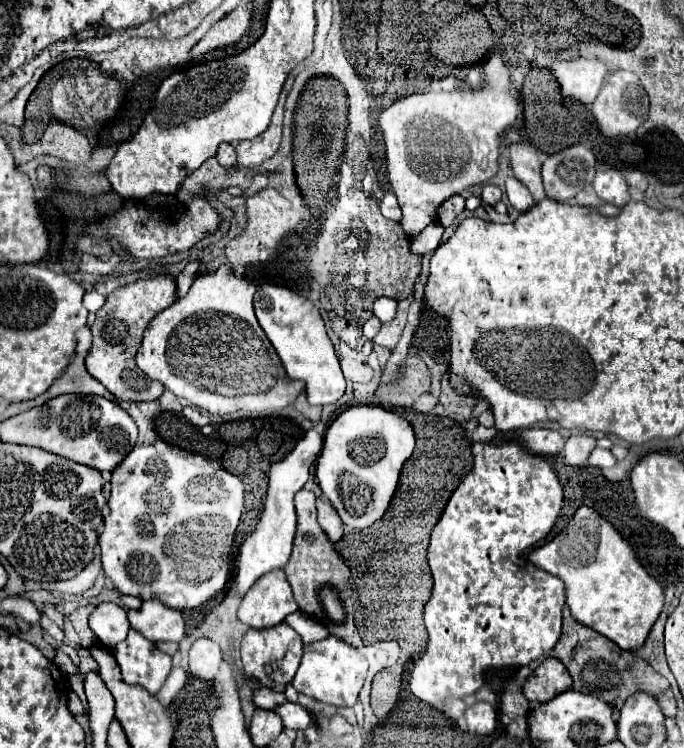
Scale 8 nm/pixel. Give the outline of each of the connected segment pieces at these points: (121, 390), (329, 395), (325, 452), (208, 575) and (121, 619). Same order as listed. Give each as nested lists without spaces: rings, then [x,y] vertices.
[[[158,274],[152,278],[136,280],[132,284],[126,284],[118,290],[114,290],[106,304],[98,310],[96,320],[92,324],[94,342],[90,348],[90,354],[86,356],[86,368],[88,372],[102,382],[118,400],[134,400],[134,402],[150,402],[158,400],[164,392],[164,386],[160,382],[150,380],[138,366],[136,366],[136,352],[142,344],[142,334],[148,326],[148,322],[168,308],[176,300],[176,282],[168,274]]]
[[[262,284],[256,288],[254,310],[264,334],[276,348],[288,376],[306,382],[308,402],[314,406],[338,402],[338,398],[344,394],[346,382],[334,346],[326,336],[326,326],[320,310],[308,298],[274,284]]]
[[[356,404],[356,406],[346,406],[334,416],[332,424],[324,434],[322,452],[316,460],[316,478],[324,496],[332,502],[332,506],[338,510],[342,522],[348,528],[362,530],[384,516],[392,500],[392,494],[396,490],[400,470],[404,462],[412,456],[412,450],[414,450],[412,426],[408,424],[408,420],[402,420],[402,416],[398,416],[396,412],[384,410],[382,406]]]
[[[140,444],[112,472],[112,494],[110,494],[108,506],[110,506],[110,514],[104,518],[104,532],[100,534],[98,544],[100,544],[104,572],[112,580],[112,584],[118,588],[120,594],[132,594],[140,600],[154,598],[154,600],[160,600],[168,608],[190,610],[201,606],[210,596],[214,596],[214,594],[218,594],[226,588],[228,562],[230,562],[234,532],[240,524],[240,516],[242,516],[242,510],[244,510],[244,482],[240,480],[240,476],[224,470],[224,466],[216,458],[202,456],[202,454],[192,454],[192,452],[186,452],[186,450],[176,448],[176,446],[170,446],[162,452],[158,452],[154,444]]]
[[[100,604],[90,614],[90,628],[96,632],[102,646],[114,648],[128,636],[130,624],[126,618],[126,610],[120,604]]]

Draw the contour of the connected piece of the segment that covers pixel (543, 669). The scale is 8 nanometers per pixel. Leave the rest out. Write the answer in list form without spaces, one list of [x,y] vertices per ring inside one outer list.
[[[546,658],[524,682],[524,696],[530,702],[548,702],[564,690],[572,688],[572,676],[556,658]]]

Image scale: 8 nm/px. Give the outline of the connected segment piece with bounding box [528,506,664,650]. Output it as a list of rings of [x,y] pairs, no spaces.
[[[580,506],[568,526],[552,542],[536,548],[528,560],[560,576],[566,584],[566,604],[572,616],[616,642],[622,650],[638,650],[662,612],[662,586],[644,570],[622,534],[588,506]]]

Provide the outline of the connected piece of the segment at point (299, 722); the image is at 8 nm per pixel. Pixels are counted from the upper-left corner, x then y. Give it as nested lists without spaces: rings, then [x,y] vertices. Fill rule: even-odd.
[[[284,702],[282,706],[276,708],[276,714],[282,718],[284,728],[294,728],[294,730],[306,730],[312,724],[312,714],[302,708],[300,704]]]

